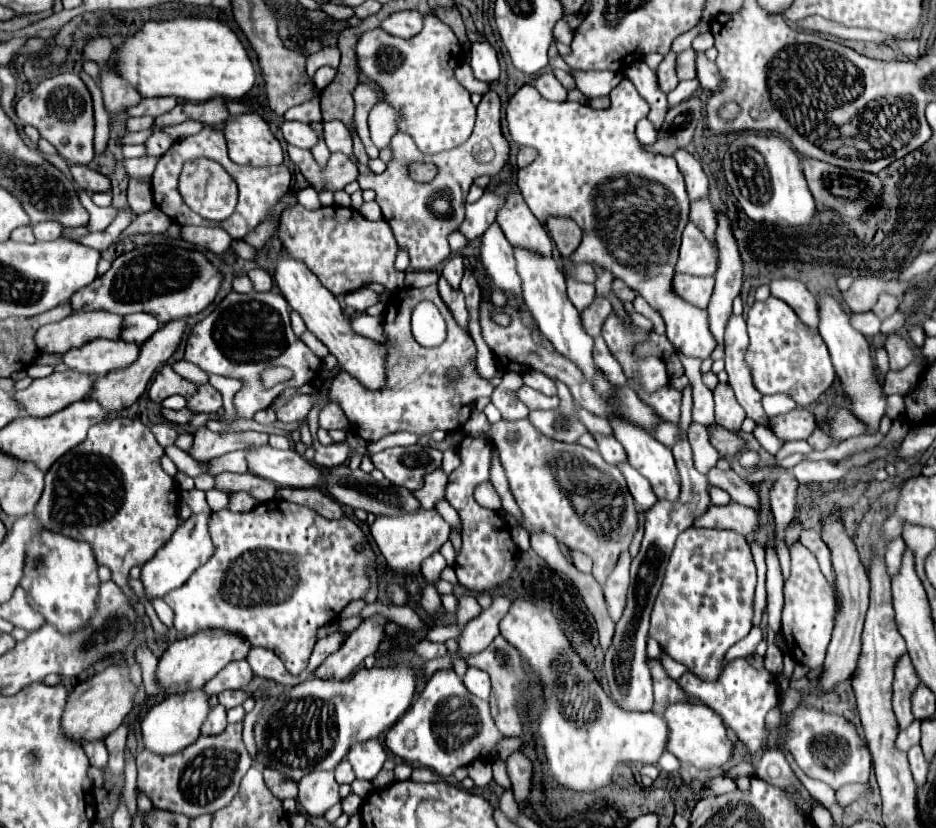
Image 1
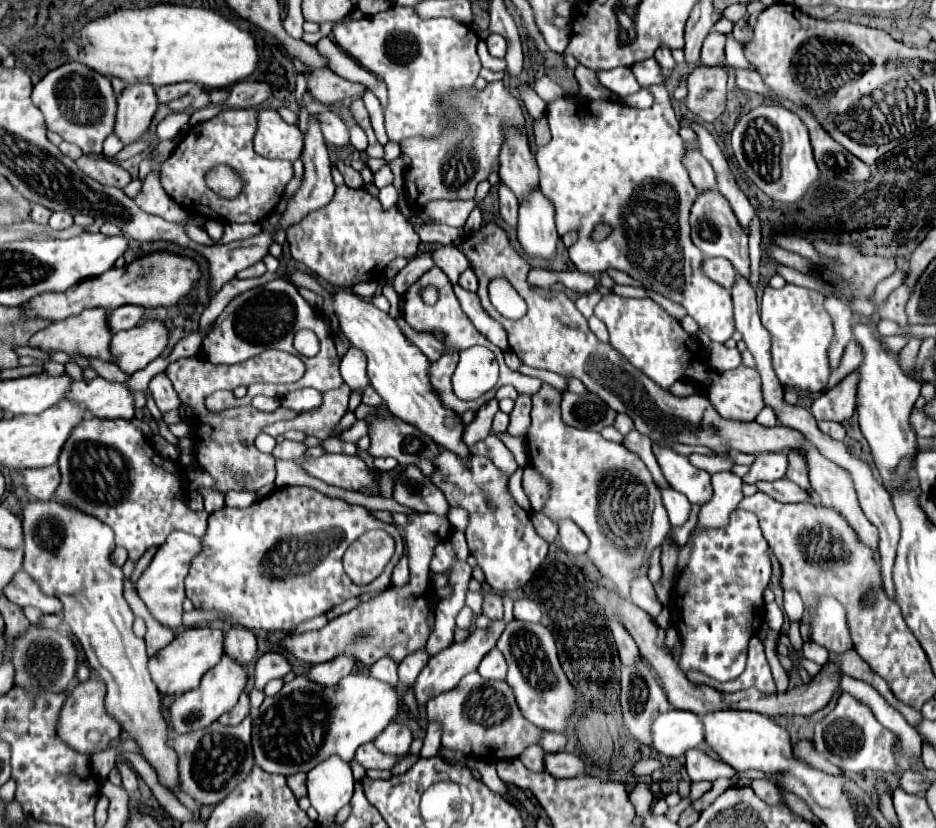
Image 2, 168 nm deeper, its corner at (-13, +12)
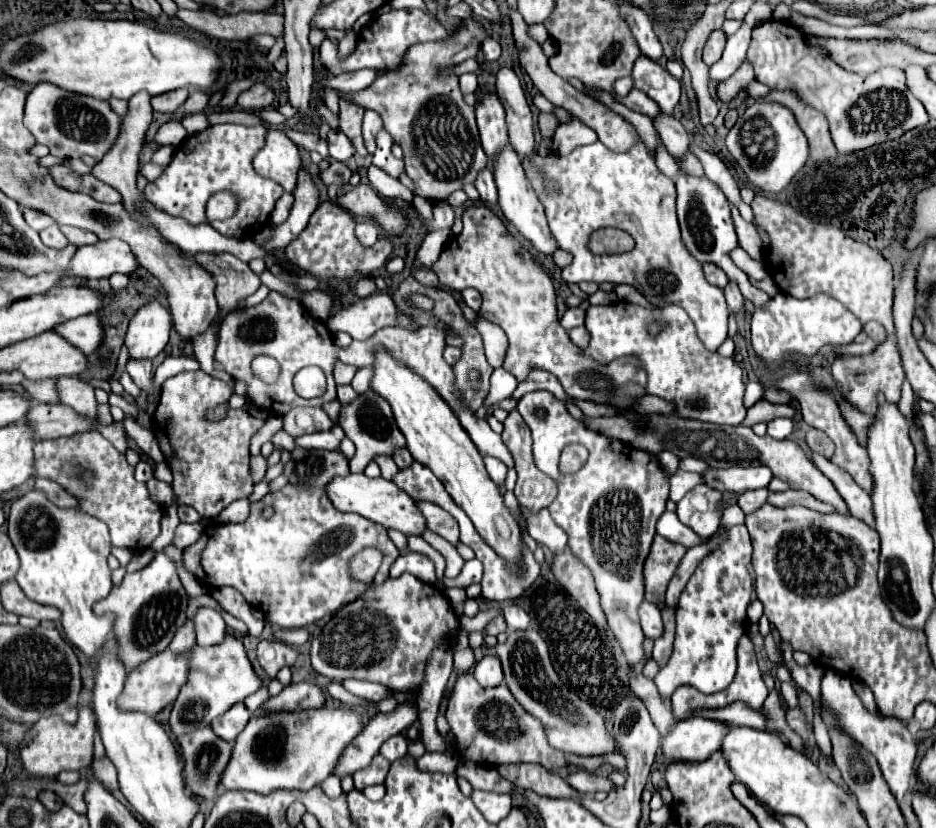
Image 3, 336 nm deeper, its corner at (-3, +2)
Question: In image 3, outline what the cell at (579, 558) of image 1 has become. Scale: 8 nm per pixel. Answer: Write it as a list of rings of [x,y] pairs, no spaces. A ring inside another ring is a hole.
[[[520,506],[520,512],[522,512],[524,520],[526,520],[526,530],[528,530],[528,534],[530,534],[536,542],[548,546],[552,552],[560,552],[560,550],[566,548],[568,538],[566,538],[566,534],[564,534],[564,530],[552,520],[548,508],[542,508],[542,510],[538,510],[536,514],[532,514],[528,508]]]

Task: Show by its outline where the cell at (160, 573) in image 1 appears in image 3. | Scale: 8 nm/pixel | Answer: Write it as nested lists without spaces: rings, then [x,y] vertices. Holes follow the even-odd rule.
[[[158,552],[156,558],[140,572],[126,574],[122,584],[112,588],[108,598],[96,602],[94,612],[98,616],[102,614],[114,614],[114,636],[118,640],[118,658],[126,666],[126,670],[132,670],[152,658],[154,654],[160,654],[168,648],[170,640],[174,638],[176,630],[188,620],[186,616],[188,608],[188,594],[176,576],[174,564],[166,558],[164,552]]]

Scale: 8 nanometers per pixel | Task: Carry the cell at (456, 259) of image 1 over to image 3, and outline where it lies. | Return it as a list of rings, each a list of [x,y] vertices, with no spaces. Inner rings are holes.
[[[466,288],[466,290],[462,290],[462,296],[464,296],[464,302],[474,310],[474,312],[478,312],[480,310],[480,304],[482,304],[482,296],[480,296],[480,292],[478,290],[472,290],[472,288]]]

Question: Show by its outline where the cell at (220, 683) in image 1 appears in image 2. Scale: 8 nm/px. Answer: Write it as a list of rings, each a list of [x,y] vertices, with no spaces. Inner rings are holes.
[[[230,628],[230,630],[226,630],[224,642],[226,642],[226,646],[234,646],[234,650],[230,650],[226,654],[234,662],[238,662],[240,666],[250,664],[258,654],[256,636],[248,628]]]

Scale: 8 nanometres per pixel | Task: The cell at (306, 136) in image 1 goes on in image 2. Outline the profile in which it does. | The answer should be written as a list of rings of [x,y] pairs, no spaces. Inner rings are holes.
[[[324,112],[324,114],[316,114],[314,116],[320,124],[322,136],[328,144],[334,144],[336,148],[342,148],[344,144],[348,144],[348,128],[344,126],[344,122],[334,114],[334,112]]]

